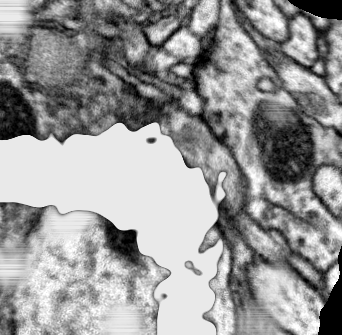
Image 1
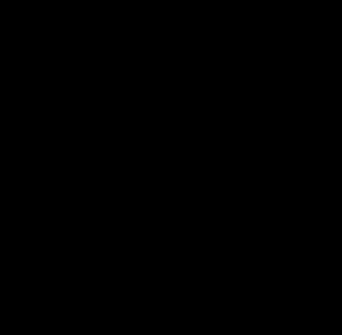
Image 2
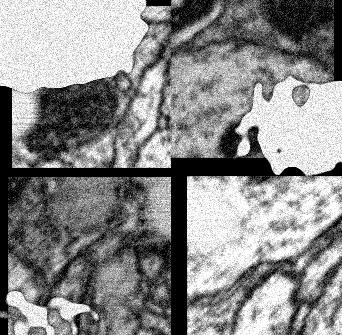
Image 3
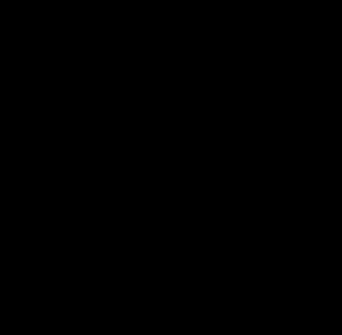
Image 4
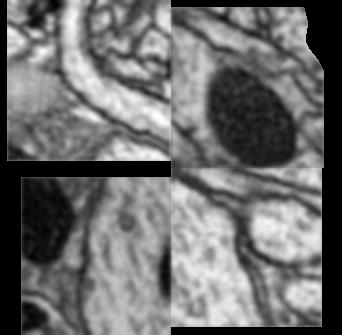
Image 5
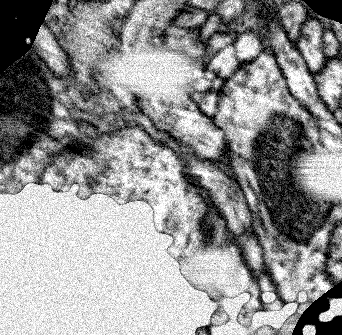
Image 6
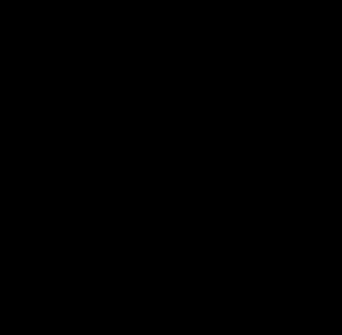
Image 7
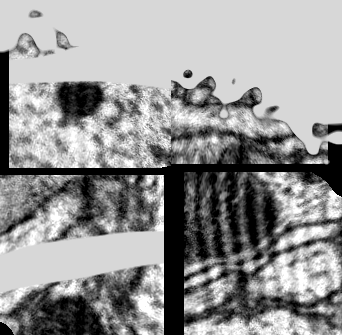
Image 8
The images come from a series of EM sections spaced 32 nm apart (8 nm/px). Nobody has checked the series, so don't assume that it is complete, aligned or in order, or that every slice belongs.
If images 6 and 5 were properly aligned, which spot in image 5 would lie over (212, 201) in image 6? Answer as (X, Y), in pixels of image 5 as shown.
(201, 186)

